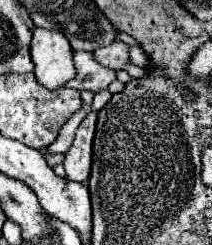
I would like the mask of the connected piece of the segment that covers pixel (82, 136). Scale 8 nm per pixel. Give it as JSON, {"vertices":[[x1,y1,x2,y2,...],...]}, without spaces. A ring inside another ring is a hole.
{"vertices":[[93,110,83,118,83,122,79,124,79,128,75,132,73,146,65,154,65,162,63,162,69,180,85,182,89,178,91,144,93,144,93,136,95,136,95,124,97,124,97,112]]}

